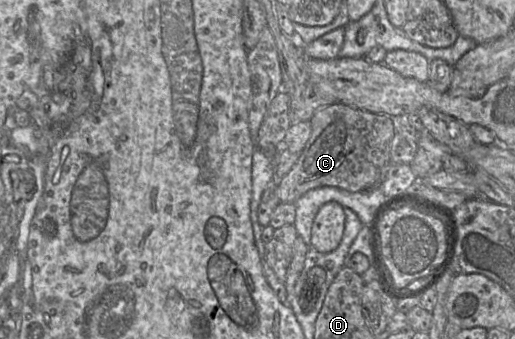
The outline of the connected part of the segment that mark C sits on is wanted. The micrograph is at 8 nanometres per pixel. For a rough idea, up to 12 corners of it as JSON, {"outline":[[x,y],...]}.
{"outline":[[317,110],[282,203],[319,187],[378,187],[391,163],[387,115]]}

